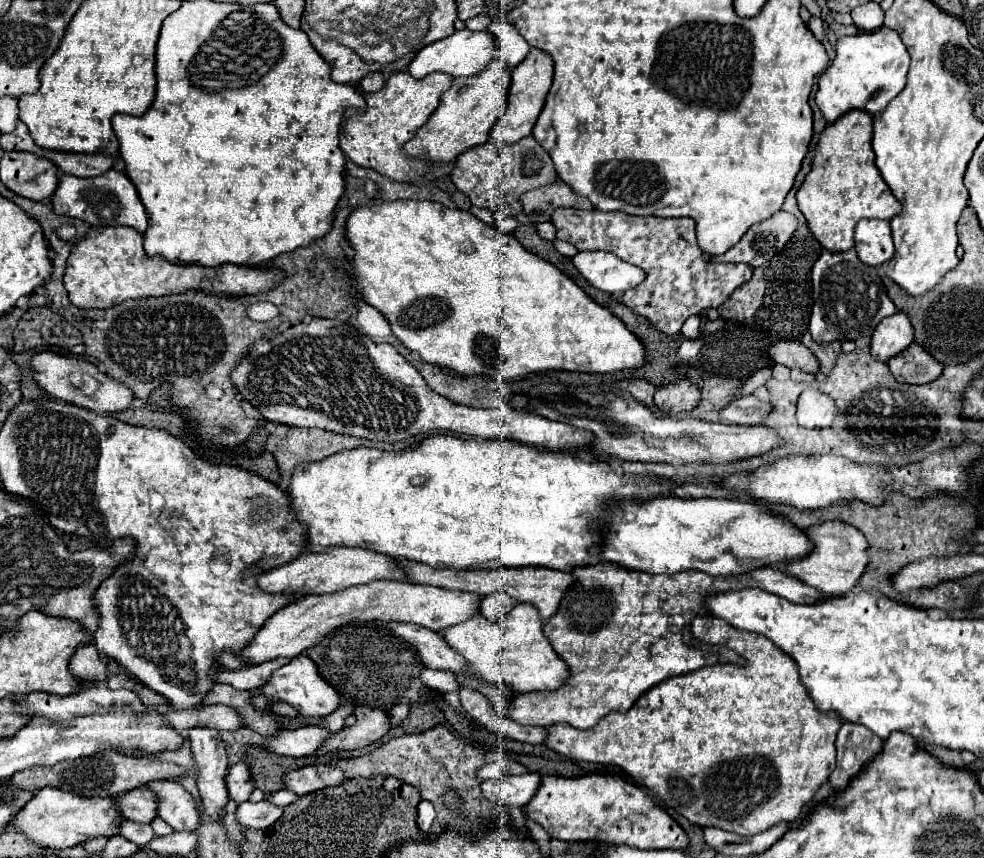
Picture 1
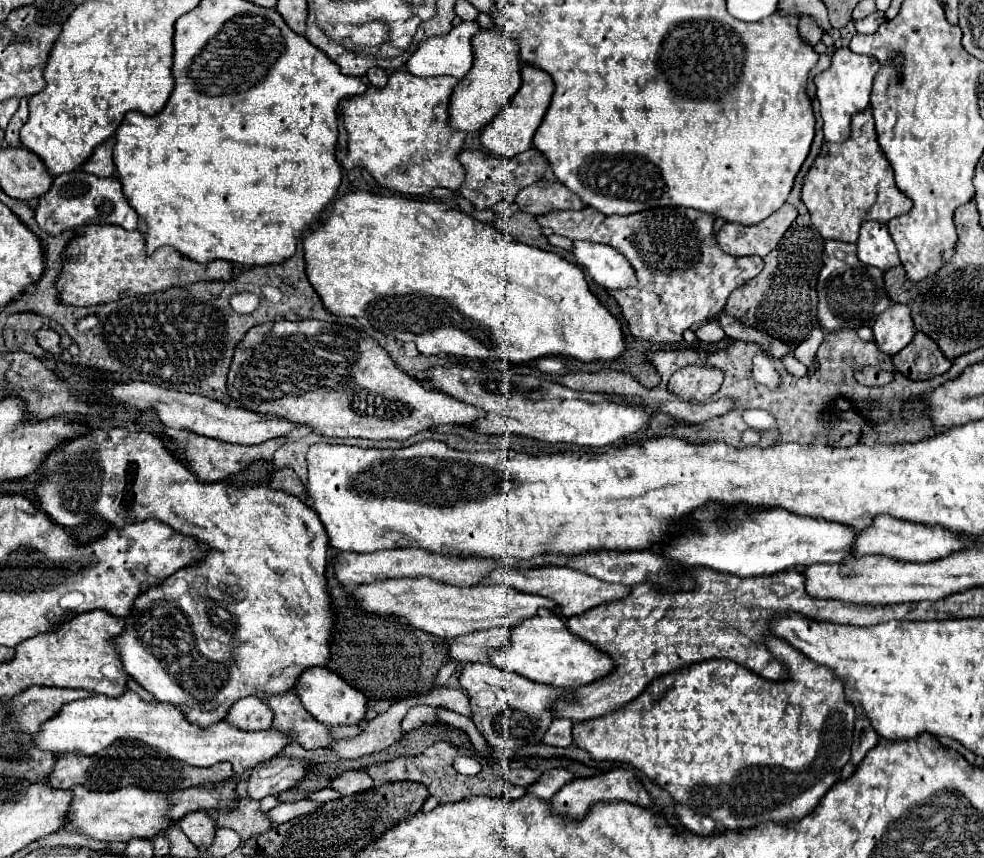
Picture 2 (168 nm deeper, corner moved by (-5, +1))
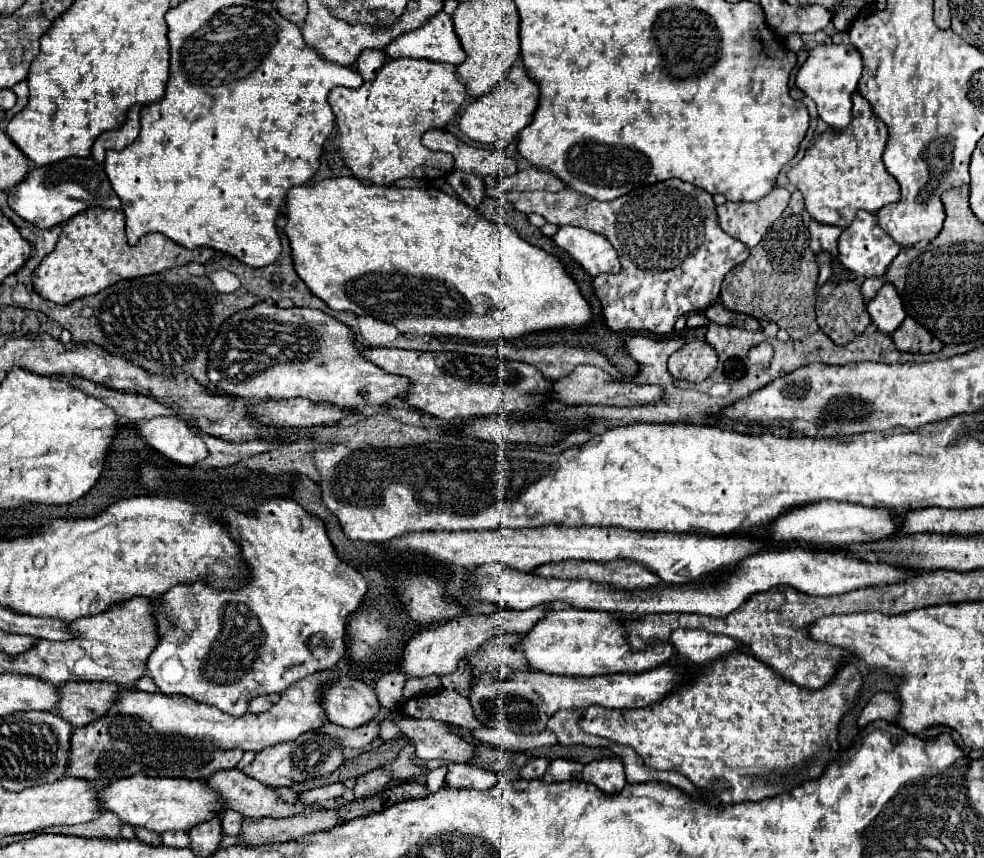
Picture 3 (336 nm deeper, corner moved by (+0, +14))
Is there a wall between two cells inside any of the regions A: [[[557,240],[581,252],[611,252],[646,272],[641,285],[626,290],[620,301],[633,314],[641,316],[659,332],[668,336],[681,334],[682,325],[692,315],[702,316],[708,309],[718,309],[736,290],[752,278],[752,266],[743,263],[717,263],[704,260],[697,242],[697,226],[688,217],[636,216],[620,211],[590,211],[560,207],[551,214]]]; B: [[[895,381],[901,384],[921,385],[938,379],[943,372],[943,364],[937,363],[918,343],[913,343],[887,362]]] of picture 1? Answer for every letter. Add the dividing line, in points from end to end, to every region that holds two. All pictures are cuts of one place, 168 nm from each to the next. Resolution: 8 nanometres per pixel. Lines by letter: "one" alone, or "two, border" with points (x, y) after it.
A: one
B: one

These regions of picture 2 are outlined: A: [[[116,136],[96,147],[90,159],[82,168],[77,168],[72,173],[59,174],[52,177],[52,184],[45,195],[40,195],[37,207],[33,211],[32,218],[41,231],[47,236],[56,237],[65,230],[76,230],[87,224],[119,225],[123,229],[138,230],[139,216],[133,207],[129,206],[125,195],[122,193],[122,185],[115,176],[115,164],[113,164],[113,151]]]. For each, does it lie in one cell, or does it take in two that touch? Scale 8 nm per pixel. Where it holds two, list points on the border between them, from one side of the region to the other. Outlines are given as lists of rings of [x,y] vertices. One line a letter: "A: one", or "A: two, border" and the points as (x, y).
A: two, border (82, 167), (87, 172), (98, 176), (112, 176)

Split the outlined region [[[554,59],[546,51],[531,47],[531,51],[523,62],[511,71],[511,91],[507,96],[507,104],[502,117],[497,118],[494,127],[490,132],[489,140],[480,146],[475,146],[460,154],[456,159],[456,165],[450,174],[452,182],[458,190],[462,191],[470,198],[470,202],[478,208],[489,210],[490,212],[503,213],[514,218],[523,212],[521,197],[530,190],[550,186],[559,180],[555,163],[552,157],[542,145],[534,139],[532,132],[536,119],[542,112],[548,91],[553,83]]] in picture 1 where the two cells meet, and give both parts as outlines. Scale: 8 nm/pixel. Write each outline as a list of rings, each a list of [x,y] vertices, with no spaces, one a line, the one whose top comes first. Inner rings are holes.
[[[531,47],[523,62],[511,71],[511,91],[507,96],[506,108],[502,117],[497,118],[489,138],[494,139],[497,144],[507,145],[530,136],[552,86],[553,74],[554,59],[546,51]]]
[[[532,135],[507,145],[497,144],[489,138],[486,143],[460,154],[455,162],[451,180],[458,190],[470,198],[472,205],[511,218],[523,212],[523,194],[559,180],[552,157]]]

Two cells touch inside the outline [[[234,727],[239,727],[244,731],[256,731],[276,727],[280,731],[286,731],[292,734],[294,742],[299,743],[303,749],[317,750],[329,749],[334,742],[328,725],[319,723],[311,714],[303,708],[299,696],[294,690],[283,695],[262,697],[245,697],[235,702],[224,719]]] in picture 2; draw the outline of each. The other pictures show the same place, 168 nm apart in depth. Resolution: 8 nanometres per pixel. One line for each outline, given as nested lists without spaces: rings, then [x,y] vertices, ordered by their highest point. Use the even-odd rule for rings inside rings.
[[[294,690],[283,695],[268,696],[262,701],[273,710],[272,727],[292,734],[294,742],[303,749],[329,749],[334,742],[328,725],[319,723],[303,708]]]
[[[250,696],[235,702],[224,720],[244,731],[256,731],[272,727],[273,718],[273,710],[262,697]]]

